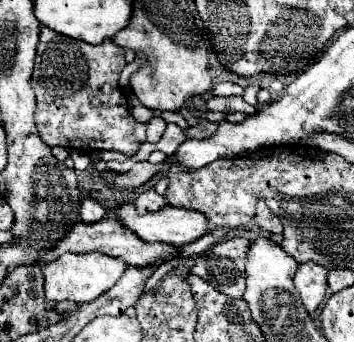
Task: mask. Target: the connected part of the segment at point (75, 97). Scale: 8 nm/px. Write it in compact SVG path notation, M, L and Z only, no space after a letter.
M43 26L31 78L31 88L37 96L35 122L43 142L51 148L63 146L85 154L97 150L135 154L139 148L139 142L133 136L135 118L119 88L119 74L125 64L125 52L121 46L113 44L113 40L93 46Z

